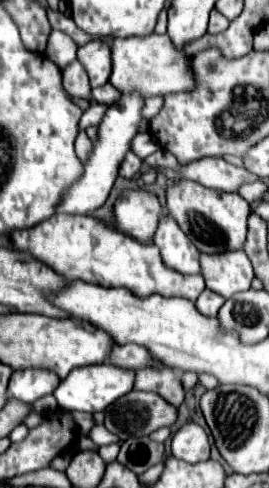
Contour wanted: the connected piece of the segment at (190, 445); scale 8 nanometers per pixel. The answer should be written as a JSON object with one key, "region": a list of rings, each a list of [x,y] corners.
{"region":[[[196,423],[182,425],[172,437],[172,455],[186,463],[210,459],[210,443],[204,429]]]}

